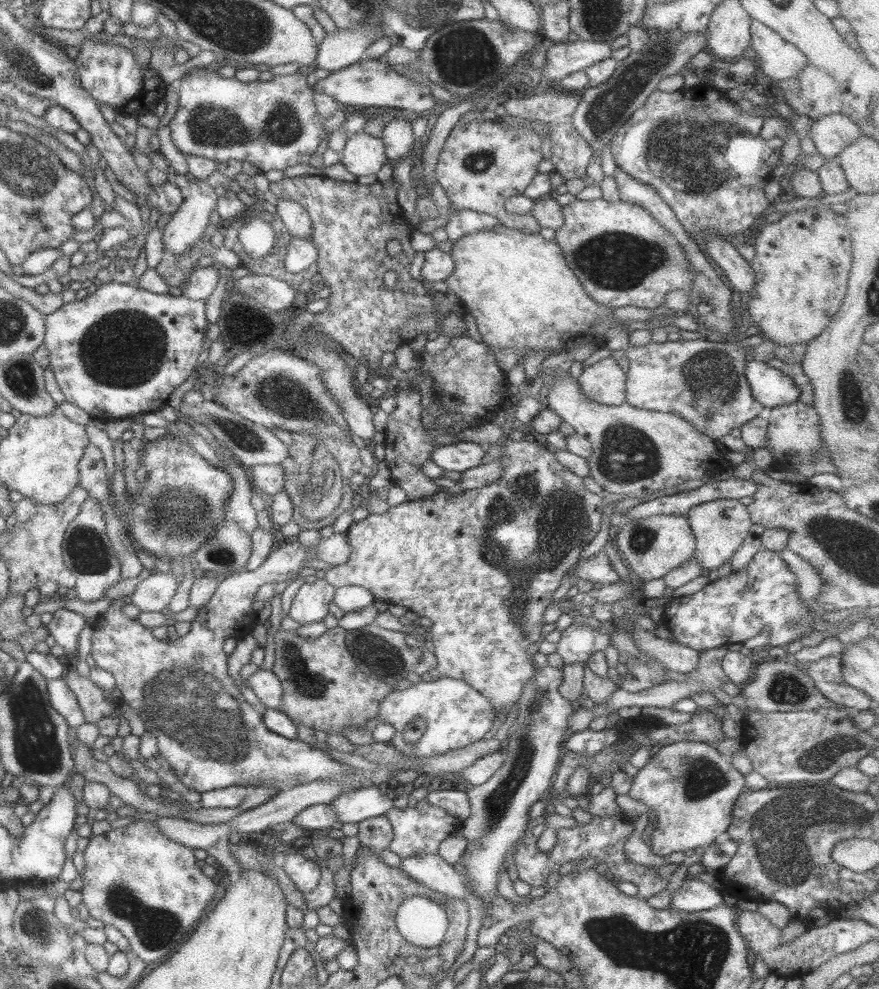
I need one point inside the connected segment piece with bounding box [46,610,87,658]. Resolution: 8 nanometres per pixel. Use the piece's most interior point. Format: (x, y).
(64, 628)

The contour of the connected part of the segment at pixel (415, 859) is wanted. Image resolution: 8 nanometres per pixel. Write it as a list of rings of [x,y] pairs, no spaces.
[[[436,852],[402,858],[398,868],[415,882],[451,898],[462,899],[467,893],[463,879],[453,865],[445,862]]]

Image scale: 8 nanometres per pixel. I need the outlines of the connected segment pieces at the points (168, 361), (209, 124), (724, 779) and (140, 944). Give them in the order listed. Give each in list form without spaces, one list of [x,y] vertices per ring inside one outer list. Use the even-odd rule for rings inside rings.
[[[117,283],[97,284],[89,291],[89,294],[83,300],[75,300],[74,302],[64,303],[58,310],[44,316],[44,338],[43,349],[48,354],[48,367],[53,372],[55,382],[63,393],[63,401],[87,413],[89,417],[96,417],[97,420],[115,421],[119,419],[131,418],[137,414],[153,413],[160,411],[168,402],[168,396],[181,384],[185,379],[196,374],[195,364],[199,361],[199,351],[206,339],[206,330],[208,322],[205,320],[205,304],[204,300],[187,300],[179,296],[176,292],[170,294],[152,294],[133,288],[131,285]]]
[[[207,67],[191,68],[188,72],[181,75],[179,78],[179,99],[178,107],[174,113],[173,118],[168,122],[169,138],[184,156],[199,156],[206,158],[213,162],[219,163],[225,160],[236,160],[237,162],[249,162],[258,168],[262,174],[268,170],[283,170],[288,166],[295,166],[295,164],[308,164],[311,155],[315,153],[315,148],[319,146],[319,142],[325,138],[325,131],[323,129],[320,116],[316,114],[314,102],[312,99],[313,90],[307,86],[305,76],[295,71],[288,75],[273,75],[268,81],[253,81],[253,82],[239,82],[235,78],[223,78],[219,73],[208,70]]]
[[[675,742],[655,749],[643,768],[631,780],[627,796],[650,809],[655,814],[655,830],[649,834],[653,854],[668,859],[672,852],[696,851],[713,843],[731,823],[733,803],[744,790],[743,774],[739,774],[727,758],[711,745],[699,742]]]
[[[151,819],[134,820],[126,826],[112,828],[108,832],[100,833],[97,836],[91,836],[89,842],[85,846],[83,853],[83,862],[85,864],[84,872],[82,874],[81,882],[83,886],[79,890],[81,893],[81,900],[88,910],[88,916],[100,920],[104,925],[113,926],[121,932],[121,934],[127,938],[129,944],[128,950],[130,950],[139,960],[142,960],[146,965],[153,964],[153,962],[163,962],[180,949],[180,946],[188,939],[188,935],[199,924],[199,918],[203,918],[203,912],[207,910],[209,902],[213,902],[211,898],[219,898],[219,894],[223,894],[223,890],[216,885],[216,879],[209,879],[203,875],[203,872],[197,868],[195,862],[197,859],[193,857],[193,851],[186,846],[177,844],[174,840],[166,837],[163,833],[160,833],[152,825]]]

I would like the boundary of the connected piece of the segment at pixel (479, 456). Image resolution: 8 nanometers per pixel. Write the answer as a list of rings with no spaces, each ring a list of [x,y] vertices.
[[[458,441],[434,449],[430,459],[444,471],[463,472],[484,459],[484,446],[473,442]]]

